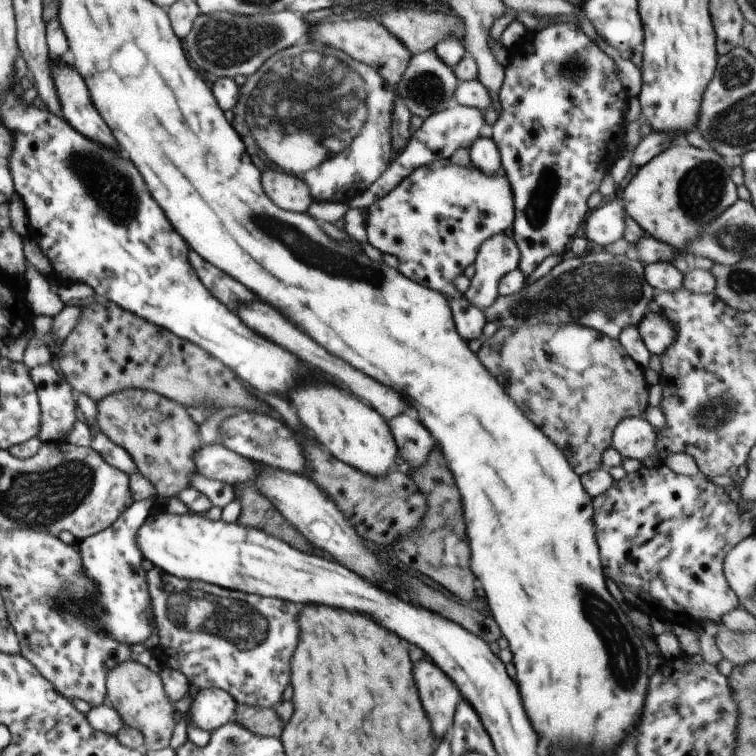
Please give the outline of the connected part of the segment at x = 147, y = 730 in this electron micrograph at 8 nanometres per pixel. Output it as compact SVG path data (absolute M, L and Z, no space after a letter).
M126 660L110 669L105 680L107 688L106 701L122 717L124 725L136 728L144 736L143 749L149 753L170 747L171 736L179 719L175 702L166 696L162 678L137 660Z

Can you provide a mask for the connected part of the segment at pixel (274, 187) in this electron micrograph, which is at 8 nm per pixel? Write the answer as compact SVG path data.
M274 166L261 173L261 183L268 198L278 208L308 213L314 202L305 180Z

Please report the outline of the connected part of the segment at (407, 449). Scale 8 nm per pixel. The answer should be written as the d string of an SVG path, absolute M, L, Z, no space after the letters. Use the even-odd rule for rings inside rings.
M400 414L387 423L395 438L398 452L409 468L424 466L428 454L436 445L435 438L430 436L430 432L408 414Z

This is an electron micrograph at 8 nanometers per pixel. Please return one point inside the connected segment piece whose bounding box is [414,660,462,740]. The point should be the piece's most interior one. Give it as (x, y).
(440, 697)

